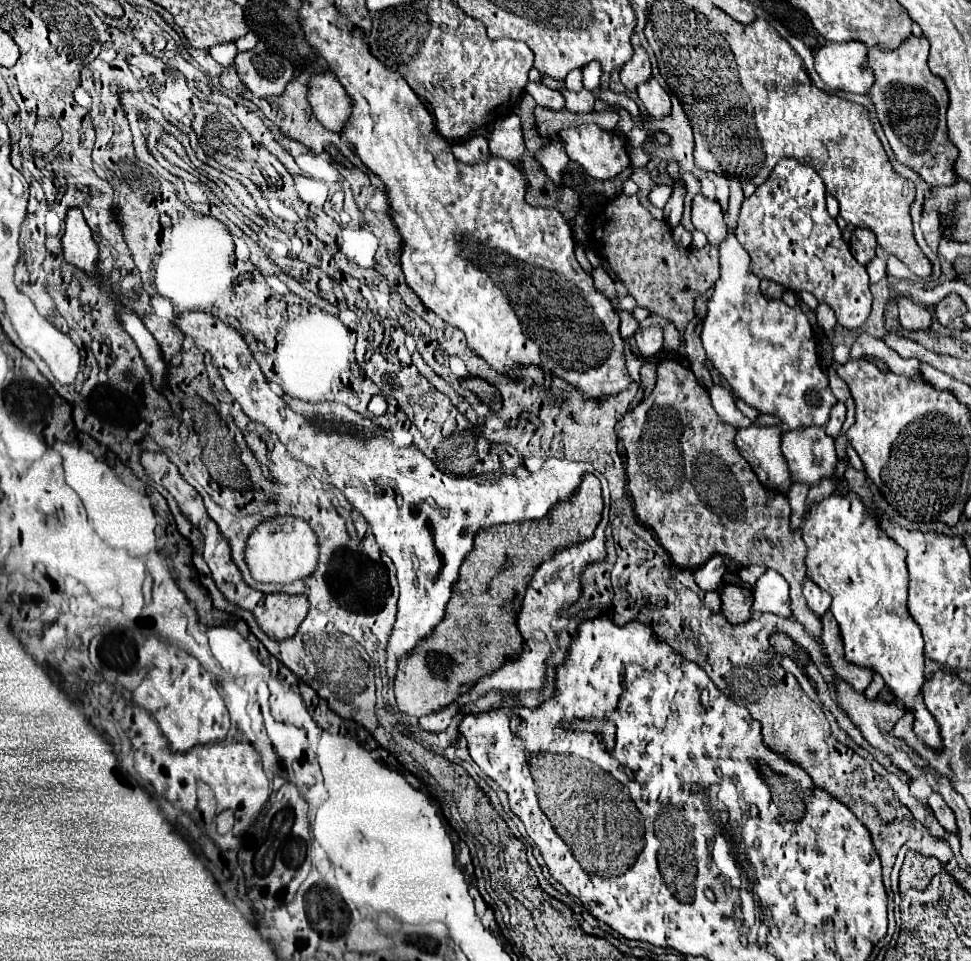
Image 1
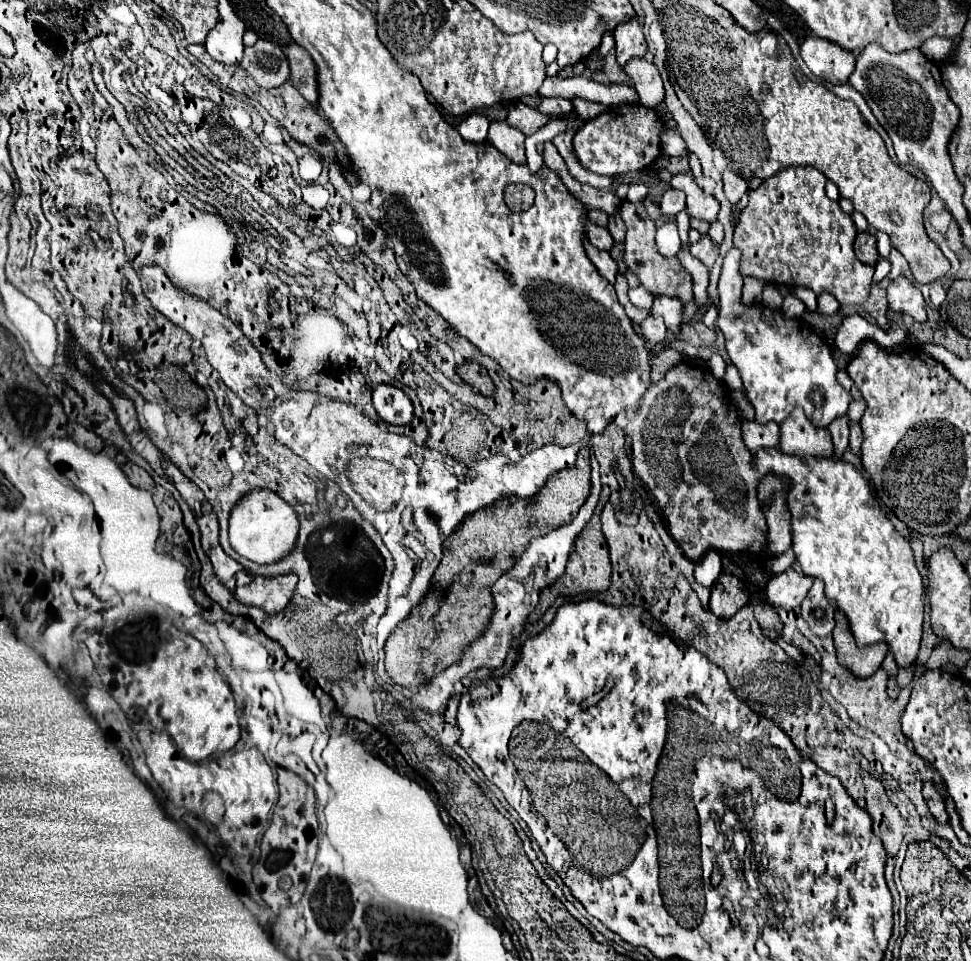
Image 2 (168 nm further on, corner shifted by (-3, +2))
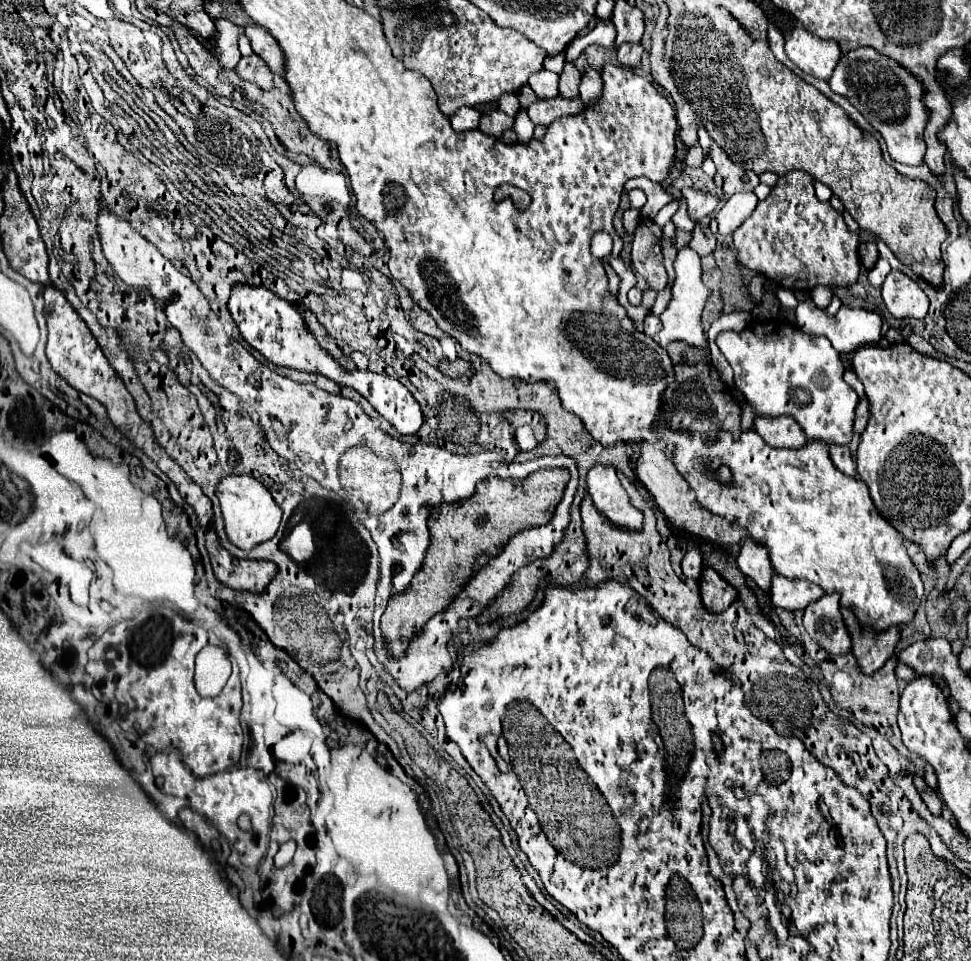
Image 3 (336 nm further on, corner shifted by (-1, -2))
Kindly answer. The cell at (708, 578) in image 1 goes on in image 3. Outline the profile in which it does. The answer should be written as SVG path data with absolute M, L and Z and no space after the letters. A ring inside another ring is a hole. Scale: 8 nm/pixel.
M691 548L687 550L683 562L681 562L681 568L683 568L683 574L687 578L693 578L699 582L701 574L703 574L703 554L699 548Z

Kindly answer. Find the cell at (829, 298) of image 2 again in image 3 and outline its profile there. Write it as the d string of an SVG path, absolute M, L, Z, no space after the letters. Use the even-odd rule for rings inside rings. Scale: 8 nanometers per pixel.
M817 286L811 290L811 300L815 302L817 308L827 308L831 304L831 298L833 298L833 290L827 288L827 286Z

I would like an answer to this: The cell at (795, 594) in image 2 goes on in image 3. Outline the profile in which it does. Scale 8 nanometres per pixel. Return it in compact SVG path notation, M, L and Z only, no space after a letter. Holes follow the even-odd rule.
M781 574L773 576L771 602L777 608L791 610L791 612L803 610L809 602L817 600L819 596L823 596L823 590L819 590L819 586L815 586L811 582L789 580L789 578L783 578Z

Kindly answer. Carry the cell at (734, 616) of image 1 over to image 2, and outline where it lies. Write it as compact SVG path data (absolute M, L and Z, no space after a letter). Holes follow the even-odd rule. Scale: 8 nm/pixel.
M723 572L717 578L717 582L711 586L709 610L719 618L731 618L747 602L749 602L747 586L731 574Z

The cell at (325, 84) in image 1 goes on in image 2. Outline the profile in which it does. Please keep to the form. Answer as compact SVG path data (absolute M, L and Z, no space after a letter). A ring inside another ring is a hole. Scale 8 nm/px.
M289 44L283 46L283 52L289 60L289 72L291 72L291 84L307 98L307 102L317 106L317 70L315 64L311 60L311 56L307 54L307 50L303 50L299 44Z

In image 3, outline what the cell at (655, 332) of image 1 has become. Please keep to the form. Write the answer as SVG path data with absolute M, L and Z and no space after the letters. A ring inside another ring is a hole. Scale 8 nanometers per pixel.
M647 314L643 320L643 332L653 338L653 336L657 336L659 330L661 330L661 320L655 314Z

